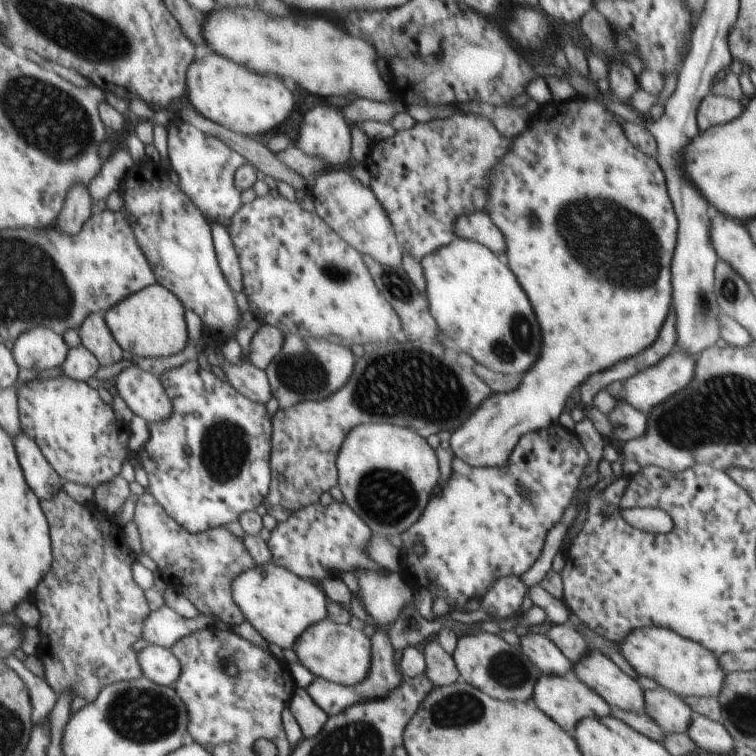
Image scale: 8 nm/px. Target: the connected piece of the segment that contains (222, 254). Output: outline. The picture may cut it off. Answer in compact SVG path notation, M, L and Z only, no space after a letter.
M209 220L209 228L213 234L213 246L215 246L215 254L221 266L221 272L227 280L227 286L233 294L242 292L241 271L235 254L232 242L230 241L227 227L217 220Z

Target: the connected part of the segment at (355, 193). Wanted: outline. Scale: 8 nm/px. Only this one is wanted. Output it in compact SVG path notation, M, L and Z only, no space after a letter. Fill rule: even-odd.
M327 170L314 178L308 193L312 199L316 215L331 227L347 244L360 254L369 255L378 263L400 265L401 248L394 232L393 223L374 193L361 182L349 176L345 170Z

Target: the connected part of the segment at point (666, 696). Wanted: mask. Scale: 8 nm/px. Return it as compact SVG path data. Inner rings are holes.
M658 686L655 690L646 690L646 707L643 713L663 728L665 734L686 733L694 720L694 713L682 698L671 694L669 689Z

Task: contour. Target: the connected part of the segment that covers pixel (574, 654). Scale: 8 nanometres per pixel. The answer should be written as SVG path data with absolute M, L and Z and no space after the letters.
M567 622L552 623L551 628L544 635L549 637L571 662L579 662L589 650L585 640L574 629L572 624Z

